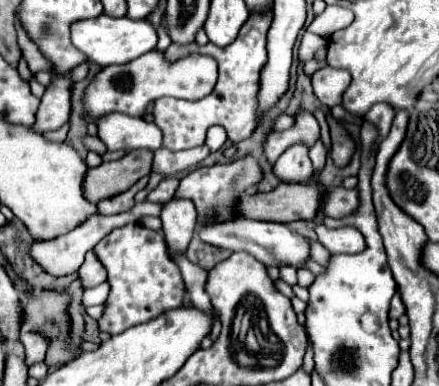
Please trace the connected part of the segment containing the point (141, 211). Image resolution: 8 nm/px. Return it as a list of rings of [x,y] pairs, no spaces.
[[[145,201],[145,203],[137,203],[133,209],[129,209],[129,211],[125,211],[125,213],[119,213],[119,215],[111,215],[111,217],[93,215],[93,217],[89,219],[89,223],[83,223],[81,227],[73,229],[69,235],[57,237],[57,239],[47,241],[47,243],[43,243],[43,241],[33,241],[31,247],[29,247],[29,255],[31,255],[31,259],[35,259],[35,263],[39,263],[39,265],[41,265],[49,275],[53,275],[53,277],[71,275],[71,273],[79,271],[79,267],[81,267],[83,261],[85,261],[87,251],[91,251],[91,249],[97,245],[97,241],[99,241],[101,237],[105,237],[113,227],[121,227],[121,225],[127,225],[127,223],[139,223],[139,219],[145,217],[145,215],[159,217],[159,213],[161,213],[161,203],[149,203],[149,201]]]

